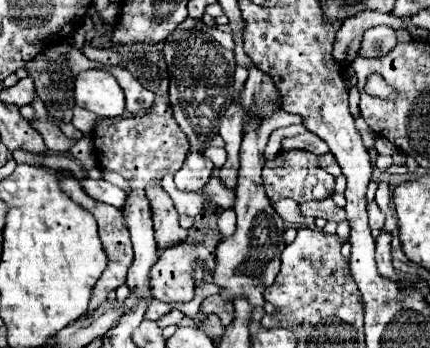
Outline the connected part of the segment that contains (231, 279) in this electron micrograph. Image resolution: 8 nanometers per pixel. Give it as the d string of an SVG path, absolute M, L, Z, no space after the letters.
M277 111L269 123L261 123L261 127L253 127L249 135L243 137L241 143L241 167L239 167L239 179L235 187L235 207L233 211L237 213L237 229L231 237L225 237L219 247L217 247L217 261L215 261L215 271L213 271L213 283L221 287L219 295L225 299L225 303L233 303L237 299L247 299L251 305L263 305L263 291L275 281L277 271L281 267L281 251L285 249L283 233L285 233L285 223L283 219L273 211L271 201L267 199L263 187L261 187L261 167L265 163L263 151L267 145L267 139L271 131L287 125L297 125L303 123L305 119L295 113L287 111Z

